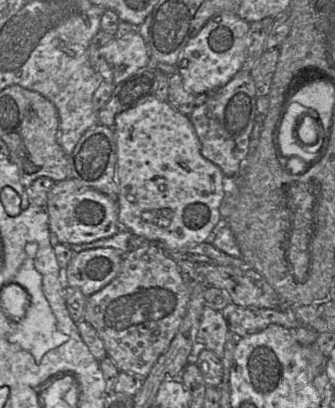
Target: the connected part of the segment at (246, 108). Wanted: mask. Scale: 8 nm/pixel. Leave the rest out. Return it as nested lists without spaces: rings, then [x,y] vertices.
[[[239,70],[224,86],[196,95],[189,115],[204,158],[217,165],[226,177],[236,178],[250,154],[250,134],[256,117],[256,91],[250,72]]]

